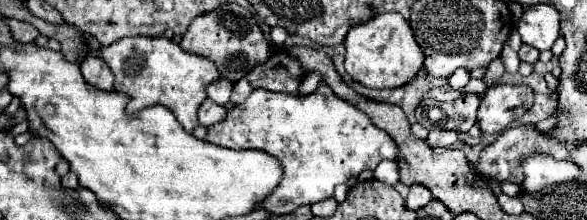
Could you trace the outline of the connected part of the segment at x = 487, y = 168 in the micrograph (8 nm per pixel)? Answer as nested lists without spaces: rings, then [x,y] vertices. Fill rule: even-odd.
[[[529,123],[529,125],[517,125],[513,129],[503,131],[491,145],[487,145],[481,151],[481,157],[479,157],[479,163],[475,165],[475,171],[479,175],[483,175],[485,179],[521,183],[523,181],[523,171],[521,171],[519,159],[521,159],[521,155],[531,155],[531,153],[547,153],[555,159],[567,159],[569,157],[567,143],[559,143],[559,139],[551,139],[551,135],[541,133],[533,123]]]

